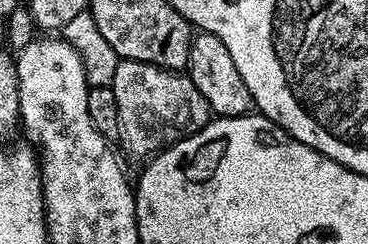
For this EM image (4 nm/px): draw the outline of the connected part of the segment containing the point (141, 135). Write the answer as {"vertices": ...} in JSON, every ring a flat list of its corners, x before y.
{"vertices":[[120,59,109,87,117,98,118,143,123,143,135,156,150,158,170,144,192,136,213,118,209,102,201,98,191,77,179,70]]}

